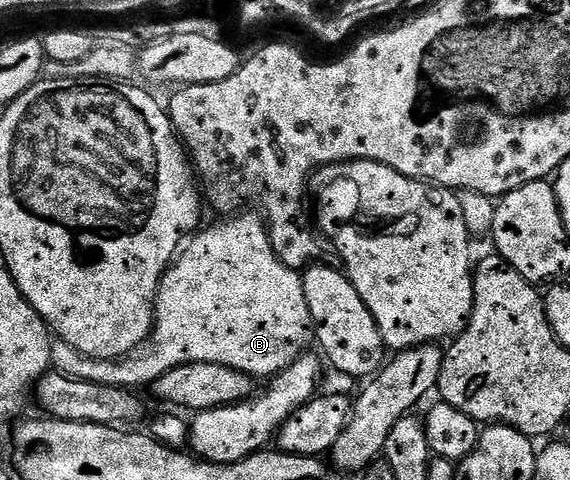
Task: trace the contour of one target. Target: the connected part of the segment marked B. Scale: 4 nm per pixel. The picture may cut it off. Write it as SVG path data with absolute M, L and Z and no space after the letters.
M241 212L236 216L226 217L224 220L217 220L214 226L206 225L204 228L198 229L182 245L178 255L169 263L169 269L161 278L160 284L157 286L157 302L153 305L153 331L149 334L149 341L144 346L138 346L132 354L126 354L124 358L112 358L111 360L103 360L102 358L88 358L86 354L80 354L75 348L71 348L71 344L57 340L54 341L51 348L51 366L52 369L58 370L63 376L71 376L75 380L87 380L91 384L99 384L107 388L123 388L124 390L136 391L137 386L152 387L155 380L159 380L159 376L163 376L168 370L174 370L180 366L186 366L192 362L206 362L207 364L223 364L227 368L235 368L239 372L252 376L254 379L264 380L272 379L274 376L286 370L293 362L297 361L302 354L310 349L311 343L315 338L315 327L311 320L311 312L307 308L307 296L303 296L303 280L301 274L296 270L287 268L287 264L283 264L283 260L279 260L279 256L275 256L275 248L269 239L269 228L264 221L256 213Z

